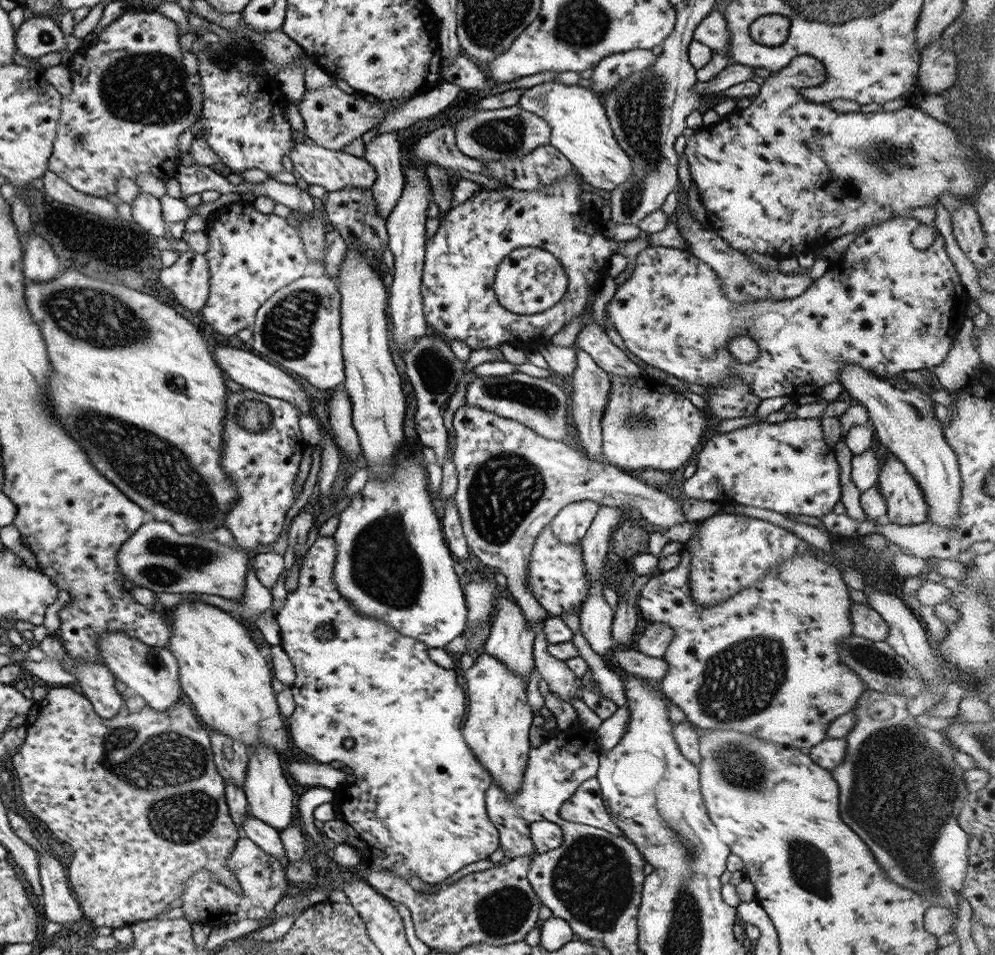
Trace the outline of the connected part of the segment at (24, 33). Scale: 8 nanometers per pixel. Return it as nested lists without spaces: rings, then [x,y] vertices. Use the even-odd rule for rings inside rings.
[[[47,15],[23,21],[14,36],[16,50],[31,59],[49,52],[58,52],[61,47],[76,52],[83,47],[82,42],[83,39],[77,39],[71,33],[62,31],[56,18]]]

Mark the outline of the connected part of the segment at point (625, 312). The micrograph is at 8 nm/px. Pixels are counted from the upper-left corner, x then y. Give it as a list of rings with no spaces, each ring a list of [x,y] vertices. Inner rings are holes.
[[[905,215],[903,217],[889,218],[881,224],[865,229],[858,233],[854,240],[848,244],[846,251],[838,263],[832,263],[823,275],[812,281],[805,292],[802,292],[799,296],[795,296],[795,298],[780,301],[758,298],[752,301],[751,307],[739,307],[737,303],[731,302],[726,298],[722,293],[721,284],[718,282],[718,276],[714,273],[714,270],[709,268],[703,261],[695,258],[691,252],[672,247],[647,246],[637,254],[635,266],[633,266],[633,271],[629,274],[629,277],[624,280],[623,284],[616,286],[613,296],[606,303],[606,307],[604,308],[606,319],[621,337],[627,350],[642,360],[643,363],[659,369],[667,375],[683,380],[683,382],[704,387],[719,386],[727,378],[741,378],[748,387],[752,388],[752,393],[760,401],[775,398],[775,396],[786,396],[794,399],[798,396],[803,396],[803,394],[815,395],[821,387],[832,382],[837,383],[839,367],[845,365],[845,363],[859,365],[859,367],[867,370],[869,373],[873,373],[878,378],[894,375],[899,376],[905,370],[926,370],[927,368],[933,368],[933,366],[939,366],[945,360],[951,349],[956,332],[959,332],[965,312],[967,312],[969,296],[966,294],[963,285],[961,285],[961,281],[959,281],[959,275],[957,275],[955,267],[953,267],[953,264],[945,254],[943,237],[941,237],[937,230],[929,248],[915,250],[911,246],[909,237],[911,236],[911,232],[919,226],[919,223],[914,217]],[[739,336],[749,336],[749,340],[755,342],[755,346],[757,347],[755,361],[751,363],[739,363],[739,361],[735,361],[727,353],[727,342],[739,338]]]

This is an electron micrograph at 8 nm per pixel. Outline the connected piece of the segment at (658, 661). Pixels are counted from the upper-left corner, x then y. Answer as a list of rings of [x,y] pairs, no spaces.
[[[615,648],[612,650],[613,660],[626,674],[635,677],[659,680],[666,671],[666,662],[662,658],[651,658],[630,648]]]

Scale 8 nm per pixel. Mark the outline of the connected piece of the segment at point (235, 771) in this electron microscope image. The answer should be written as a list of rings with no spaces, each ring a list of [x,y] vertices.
[[[213,730],[208,731],[208,741],[217,772],[223,780],[231,781],[235,786],[242,788],[248,757],[246,746]]]

